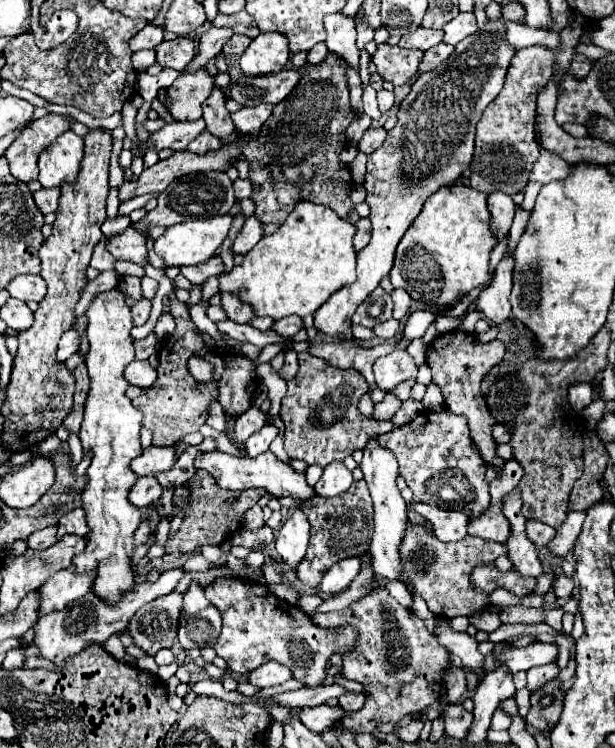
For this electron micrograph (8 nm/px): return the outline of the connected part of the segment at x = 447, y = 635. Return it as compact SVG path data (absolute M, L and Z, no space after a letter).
M436 618L436 628L434 628L434 636L436 640L450 652L462 658L464 666L470 668L472 672L476 672L478 676L484 674L482 664L484 664L484 656L478 652L478 642L476 638L468 636L466 632L456 632L450 628L450 622L444 618Z

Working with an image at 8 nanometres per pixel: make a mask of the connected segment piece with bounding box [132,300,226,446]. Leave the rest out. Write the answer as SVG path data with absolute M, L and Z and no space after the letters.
M174 300L172 302L172 316L176 320L176 330L172 336L168 336L162 342L158 378L150 386L150 390L142 390L142 394L132 400L132 404L144 414L142 424L152 432L154 446L174 446L186 434L198 432L200 426L206 423L208 404L212 402L212 398L218 396L214 382L196 382L196 378L192 378L192 374L188 374L188 358L192 354L200 354L200 358L208 360L214 366L214 374L218 378L226 368L224 360L216 352L206 348L206 344L196 334L196 326L192 324L192 320L188 316L186 304Z

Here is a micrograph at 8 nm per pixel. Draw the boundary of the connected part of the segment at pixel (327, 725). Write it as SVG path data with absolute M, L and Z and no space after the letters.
M328 704L322 706L314 706L314 708L302 708L298 718L302 720L302 724L312 730L312 732L324 732L330 730L340 718L344 716L344 710L340 708L330 708Z

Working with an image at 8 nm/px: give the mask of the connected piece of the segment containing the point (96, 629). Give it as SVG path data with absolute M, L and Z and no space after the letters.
M172 568L172 570L166 570L160 574L160 578L156 582L142 582L142 584L136 584L134 590L126 592L122 596L122 602L118 604L106 604L102 602L100 598L96 598L92 592L88 592L86 596L82 596L80 600L76 602L70 602L64 610L58 610L58 612L52 612L52 614L46 614L42 616L34 630L36 630L36 646L40 648L42 652L42 658L48 658L52 662L56 662L56 666L62 670L64 666L64 660L72 654L78 654L80 650L84 650L84 646L92 644L92 642L98 642L98 644L104 644L114 632L122 632L128 628L128 622L130 618L136 614L136 610L140 606L144 606L146 602L152 602L164 594L170 594L176 590L178 582L182 580L184 576L184 570L182 568Z

